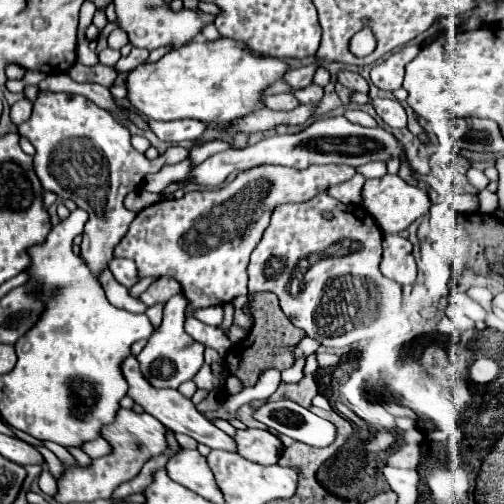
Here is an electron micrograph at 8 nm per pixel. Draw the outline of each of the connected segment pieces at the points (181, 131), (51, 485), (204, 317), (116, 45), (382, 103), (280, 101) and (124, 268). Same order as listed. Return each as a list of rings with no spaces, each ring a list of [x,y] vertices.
[[[182,119],[182,121],[148,121],[150,129],[156,133],[158,139],[168,143],[180,143],[180,141],[196,141],[206,131],[204,123],[198,123],[194,119]]]
[[[44,461],[42,464],[42,473],[38,479],[38,485],[43,493],[54,497],[57,493],[57,482],[49,473],[48,465]]]
[[[220,305],[218,307],[204,307],[204,309],[198,309],[192,313],[192,317],[196,317],[198,321],[202,321],[206,325],[214,325],[214,327],[220,327],[222,315],[224,315],[224,311]]]
[[[116,25],[114,31],[108,36],[108,47],[120,50],[124,45],[128,45],[128,43],[130,43],[130,41],[128,41],[128,35],[126,35],[124,31],[120,31],[120,27]]]
[[[376,97],[370,103],[372,103],[372,107],[376,109],[376,113],[380,115],[380,119],[386,125],[396,127],[396,129],[404,129],[406,127],[406,123],[408,123],[406,111],[396,99],[392,99],[392,97]]]
[[[292,93],[270,95],[268,99],[264,99],[264,103],[266,103],[268,109],[274,109],[274,111],[290,111],[290,109],[294,109],[294,107],[300,105],[300,101]]]
[[[112,259],[108,263],[112,275],[116,277],[118,283],[122,283],[124,287],[132,287],[138,283],[138,271],[136,271],[136,263],[130,259]]]

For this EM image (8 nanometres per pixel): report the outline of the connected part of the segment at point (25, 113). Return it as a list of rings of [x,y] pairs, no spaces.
[[[22,99],[22,101],[18,101],[18,103],[12,105],[12,109],[10,109],[10,119],[12,119],[14,125],[20,125],[20,123],[24,123],[26,119],[30,119],[30,113],[32,113],[32,103],[26,101],[26,99]]]

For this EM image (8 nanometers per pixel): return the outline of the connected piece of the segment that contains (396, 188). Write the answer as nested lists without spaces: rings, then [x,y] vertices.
[[[384,175],[382,179],[368,179],[364,183],[362,205],[376,219],[378,227],[384,233],[400,233],[402,229],[406,229],[412,221],[416,221],[418,217],[422,217],[430,209],[430,199],[424,189],[406,183],[402,177]]]

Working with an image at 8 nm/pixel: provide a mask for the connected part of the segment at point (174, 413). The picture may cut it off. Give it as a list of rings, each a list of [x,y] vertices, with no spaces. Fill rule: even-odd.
[[[128,357],[124,363],[122,363],[122,373],[124,373],[124,379],[128,381],[130,389],[128,389],[128,395],[144,407],[146,413],[154,415],[156,419],[160,419],[160,423],[164,423],[166,427],[170,427],[174,433],[184,433],[192,439],[196,439],[198,443],[202,445],[208,445],[210,449],[222,449],[222,451],[238,451],[238,445],[234,443],[232,437],[228,437],[224,431],[220,431],[214,423],[210,423],[204,415],[200,415],[194,407],[194,403],[190,399],[186,399],[180,391],[176,389],[154,389],[140,373],[140,367],[138,367],[138,361],[136,357]]]

